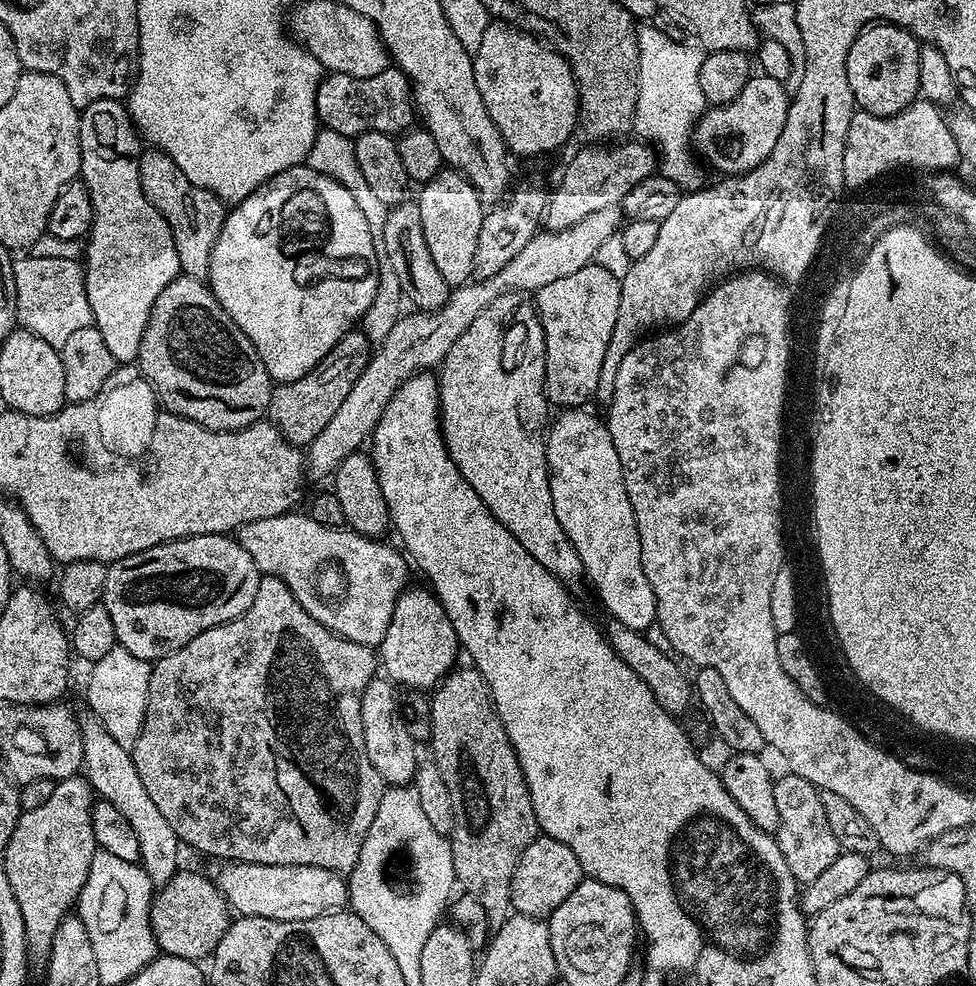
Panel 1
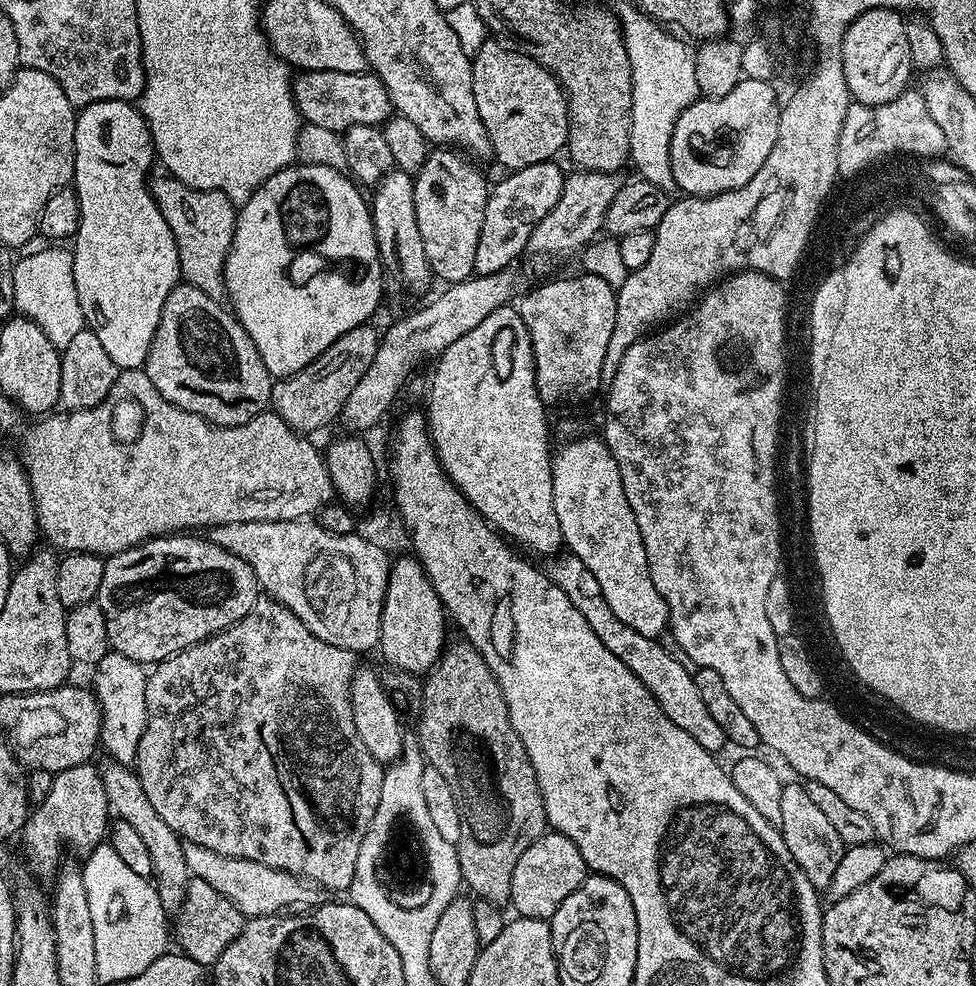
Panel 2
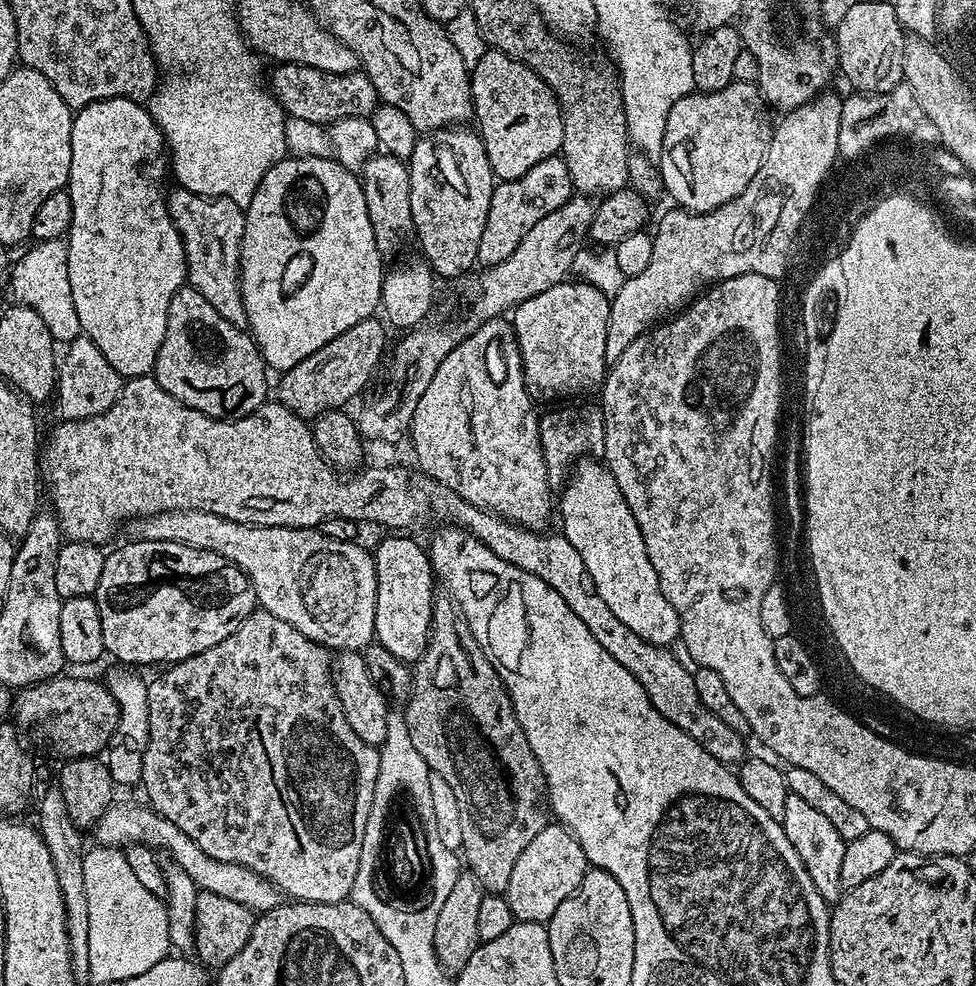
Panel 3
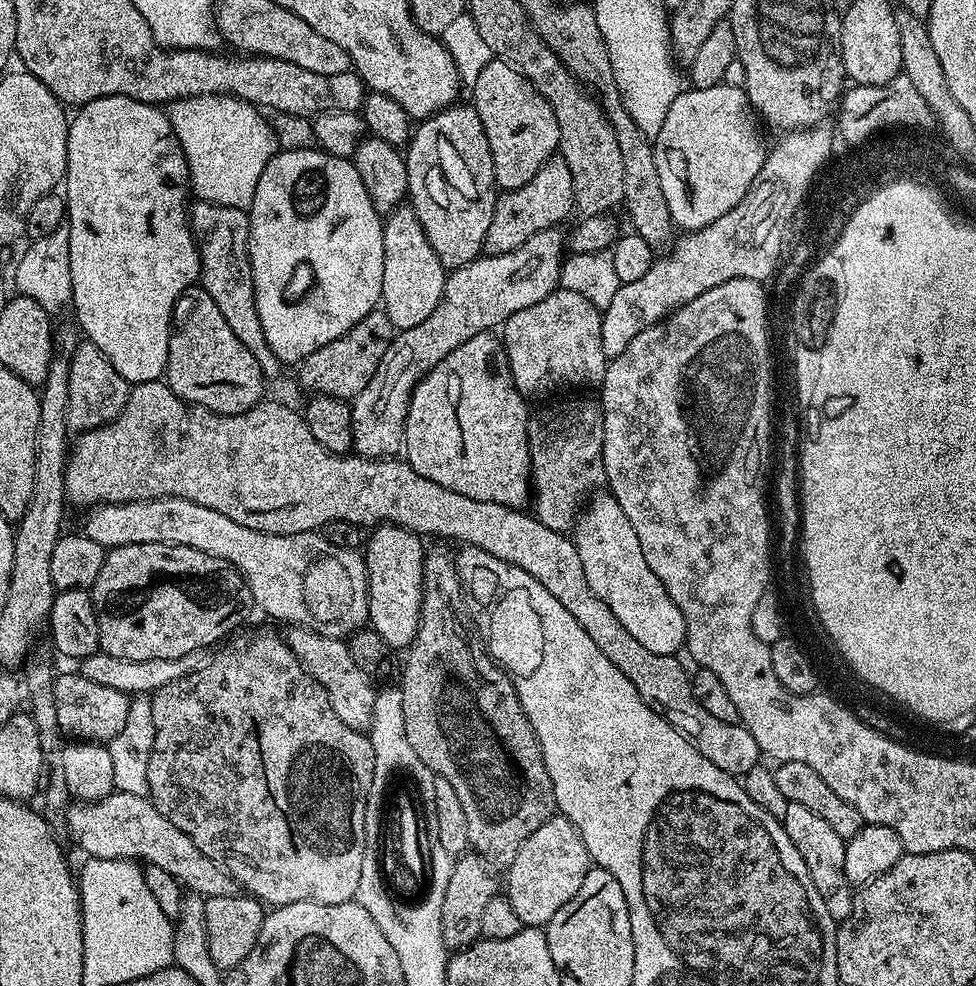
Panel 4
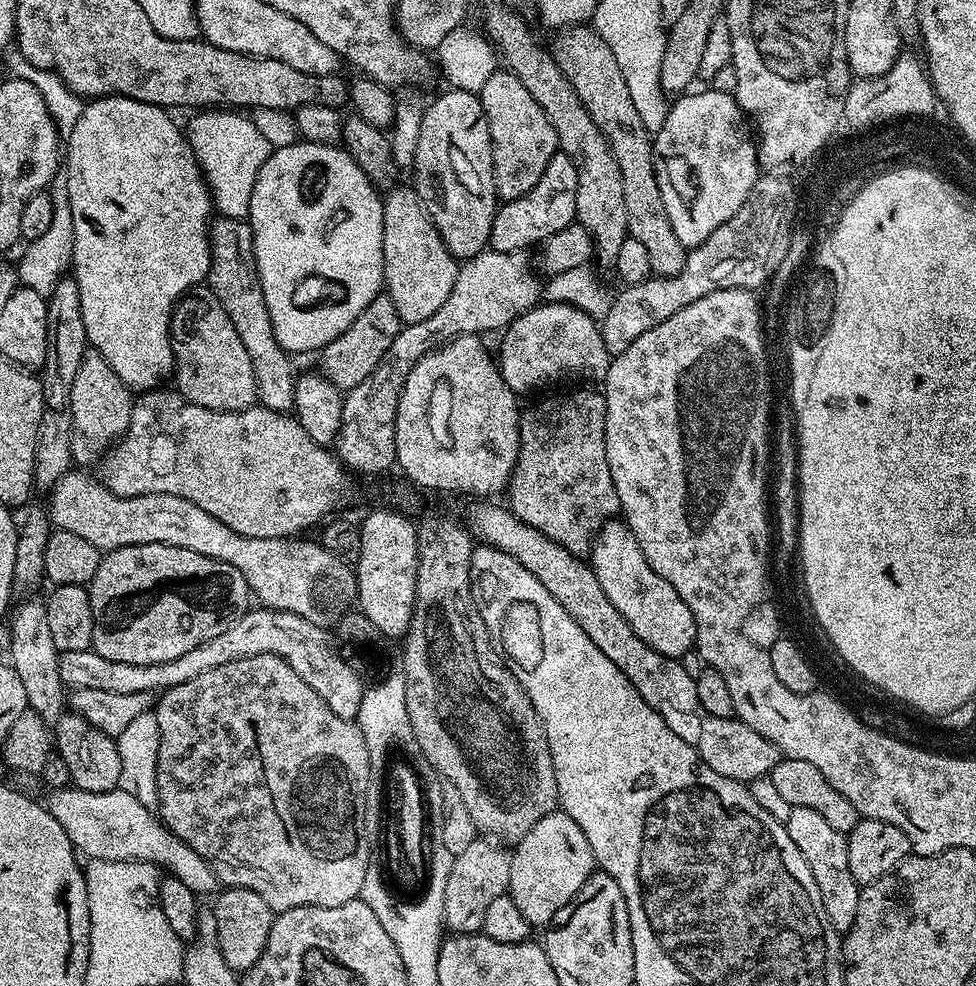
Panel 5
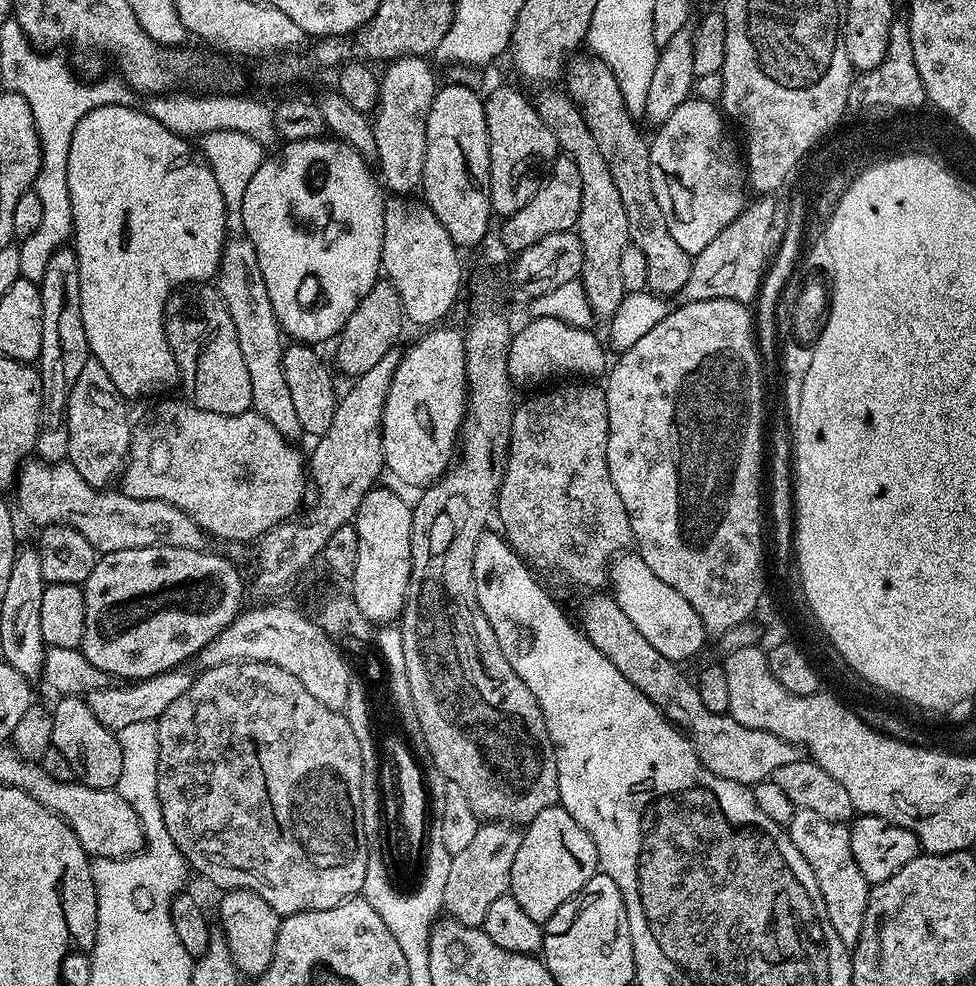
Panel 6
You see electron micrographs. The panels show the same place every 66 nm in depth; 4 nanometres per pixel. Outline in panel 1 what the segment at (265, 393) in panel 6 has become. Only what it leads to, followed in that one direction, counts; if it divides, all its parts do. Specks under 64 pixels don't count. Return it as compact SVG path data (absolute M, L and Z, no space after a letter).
M159 150L141 151L140 185L150 206L154 206L154 210L166 218L166 226L170 226L170 234L174 234L174 250L178 250L181 273L195 280L204 280L208 275L214 242L218 242L218 234L224 225L225 201L206 190L202 184L190 182L190 178L178 170L175 162Z

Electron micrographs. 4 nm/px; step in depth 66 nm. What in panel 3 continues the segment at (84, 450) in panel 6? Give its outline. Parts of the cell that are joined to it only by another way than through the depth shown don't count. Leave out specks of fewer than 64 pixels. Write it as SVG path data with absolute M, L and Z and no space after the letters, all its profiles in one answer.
M79 335L75 340L67 345L68 348L62 352L62 359L58 364L58 375L56 377L55 399L60 399L60 417L61 421L66 420L85 420L86 418L94 418L98 414L102 414L106 410L110 410L110 406L116 404L116 399L120 396L120 391L124 388L125 377L118 374L118 370L114 370L114 366L110 366L110 362L106 362L102 350L98 350L98 346L94 346L94 342L86 335Z

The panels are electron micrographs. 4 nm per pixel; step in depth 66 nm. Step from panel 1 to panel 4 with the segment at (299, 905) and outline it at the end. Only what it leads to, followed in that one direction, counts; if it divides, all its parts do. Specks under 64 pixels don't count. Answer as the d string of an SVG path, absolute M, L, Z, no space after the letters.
M111 792L106 798L76 802L67 812L67 831L80 843L85 857L93 860L131 860L162 866L189 893L202 896L234 896L238 885L224 869L206 858L194 842L170 818L158 811L147 795L139 792Z

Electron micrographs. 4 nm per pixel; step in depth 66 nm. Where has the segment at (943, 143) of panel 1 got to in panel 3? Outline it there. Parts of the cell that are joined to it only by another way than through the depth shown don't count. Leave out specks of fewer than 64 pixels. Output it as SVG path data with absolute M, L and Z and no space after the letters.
M901 82L894 90L889 92L869 92L867 94L851 94L843 97L844 105L842 106L842 122L838 126L838 146L839 153L856 153L861 148L869 144L869 141L876 140L876 137L886 136L889 133L907 133L908 137L916 144L936 144L940 135L938 129L935 128L934 122L930 122L930 118L926 118L926 113L922 110L922 106L918 106L918 98L914 98L914 90L910 90L910 86Z

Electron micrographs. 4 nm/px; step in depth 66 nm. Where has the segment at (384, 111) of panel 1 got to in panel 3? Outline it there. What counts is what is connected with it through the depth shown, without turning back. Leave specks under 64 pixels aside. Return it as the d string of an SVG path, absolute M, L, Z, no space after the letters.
M277 63L273 68L276 69L273 70L272 76L270 72L270 92L288 116L306 118L306 122L329 126L339 119L371 117L378 107L374 82L370 82L363 70L330 74L314 70L310 66L281 63Z

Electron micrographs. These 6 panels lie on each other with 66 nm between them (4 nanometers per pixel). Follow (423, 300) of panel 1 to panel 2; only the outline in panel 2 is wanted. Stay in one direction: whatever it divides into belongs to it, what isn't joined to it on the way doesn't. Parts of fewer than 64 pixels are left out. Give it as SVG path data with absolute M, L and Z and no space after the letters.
M394 167L374 185L376 193L370 196L370 207L376 245L385 273L389 277L396 276L397 282L412 292L424 292L434 284L434 277L426 249L422 246L422 233L418 231L418 214L414 214L415 185L413 173Z

